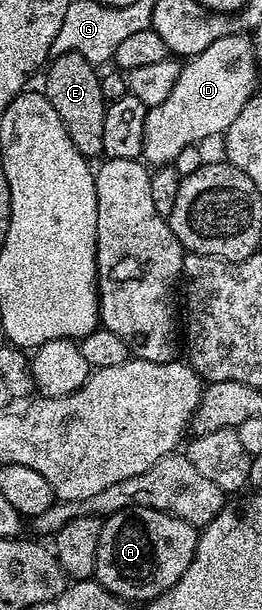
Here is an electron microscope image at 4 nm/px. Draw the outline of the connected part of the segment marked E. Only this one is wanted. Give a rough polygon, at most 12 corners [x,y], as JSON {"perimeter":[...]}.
{"perimeter":[[54,56],[45,94],[82,155],[102,156],[108,102],[96,64]]}

